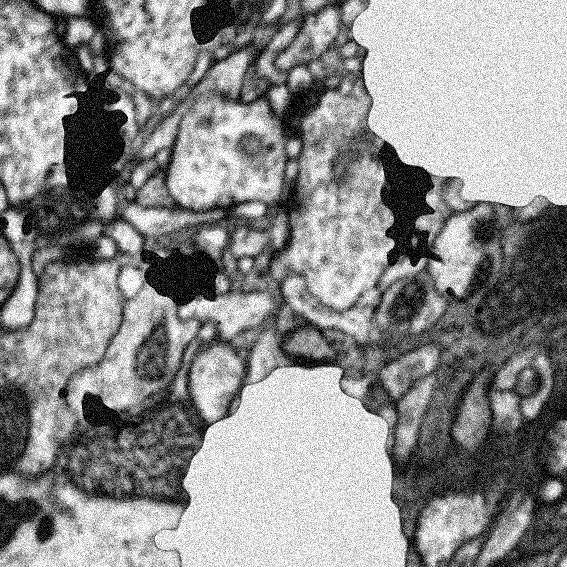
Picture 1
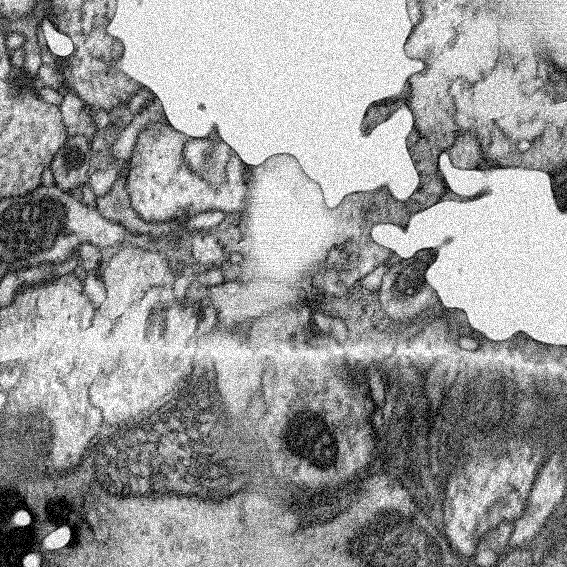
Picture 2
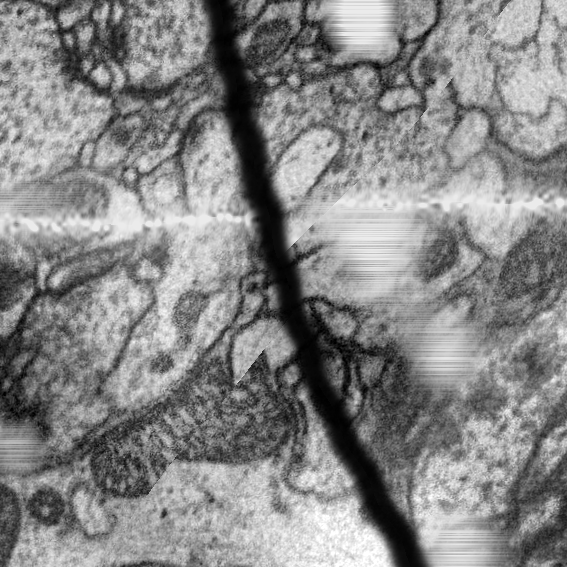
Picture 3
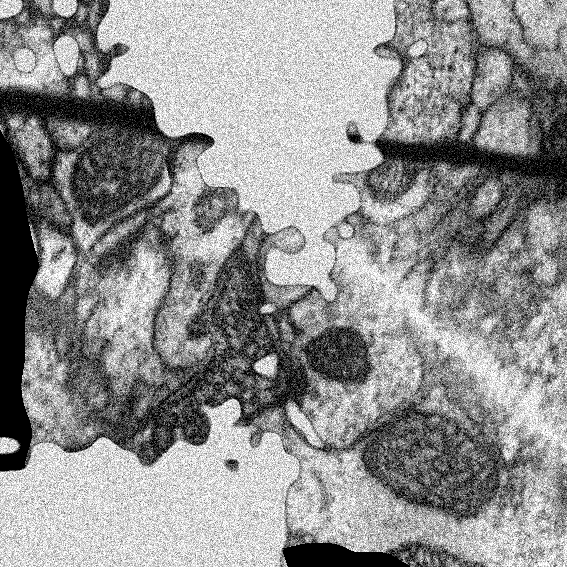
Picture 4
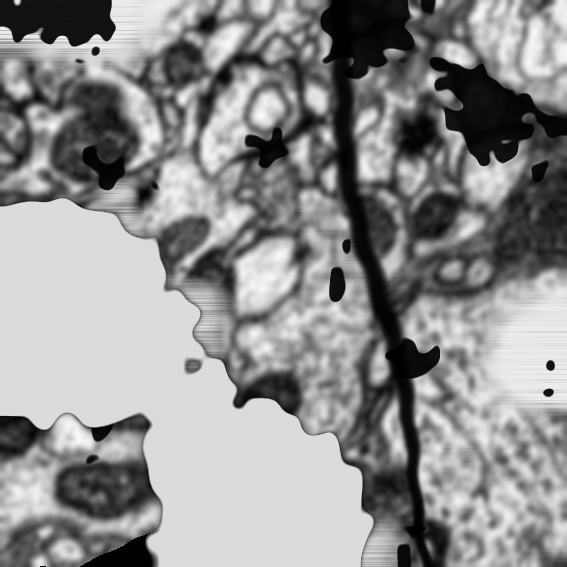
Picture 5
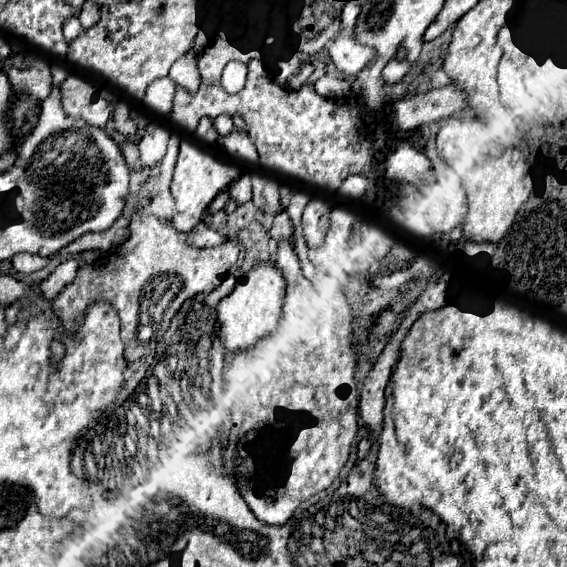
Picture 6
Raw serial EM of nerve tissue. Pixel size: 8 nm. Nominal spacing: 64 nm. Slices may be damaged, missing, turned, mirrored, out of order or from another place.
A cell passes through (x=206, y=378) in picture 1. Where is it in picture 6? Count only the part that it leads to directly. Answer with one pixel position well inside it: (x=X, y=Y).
(x=251, y=309)

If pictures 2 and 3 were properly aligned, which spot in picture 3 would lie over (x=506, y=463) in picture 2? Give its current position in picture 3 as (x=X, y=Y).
(x=489, y=454)

